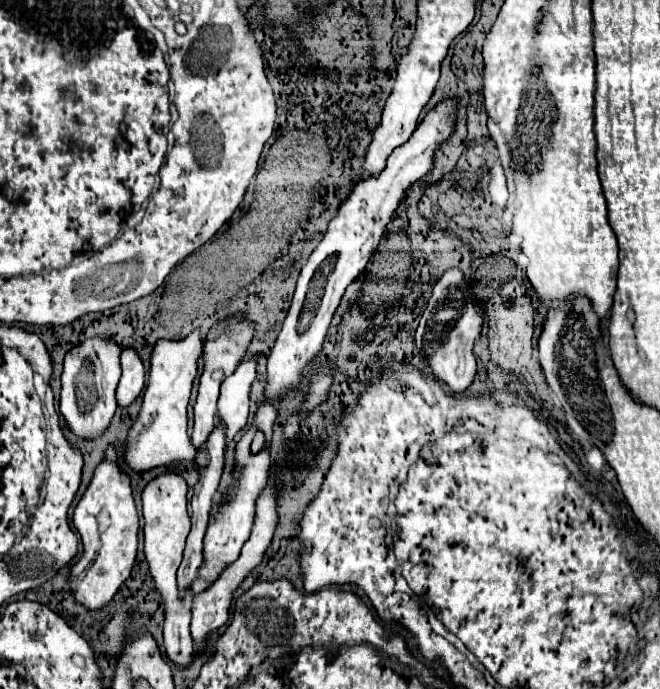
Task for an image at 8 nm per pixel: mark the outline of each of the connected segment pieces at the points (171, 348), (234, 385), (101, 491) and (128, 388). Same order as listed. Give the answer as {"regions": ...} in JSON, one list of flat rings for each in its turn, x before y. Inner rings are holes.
{"regions":[[[198,330,186,340,170,342,160,340,154,346,150,362,150,382,142,396,142,408,136,422,130,428,124,444,124,462,134,472,148,472,156,466,166,466,176,460,194,460,196,450,186,434,188,428,188,400,192,394,192,382,196,378,196,362,202,356,202,342]],[[250,358,250,360,242,360,236,372,222,382,216,416,224,424,226,444,230,444,236,432,240,432,246,426,248,394,254,378,256,378,256,358]],[[110,446,106,460,96,468,94,478,78,502,72,522,82,540,82,556,70,566,68,586,74,600,86,610,102,610,128,580,138,544,138,514,130,490,130,478,116,466,116,452]],[[132,348,122,350,120,364,122,364,122,376,116,390,116,398,118,398,118,406,130,406,144,388,146,370]]]}

